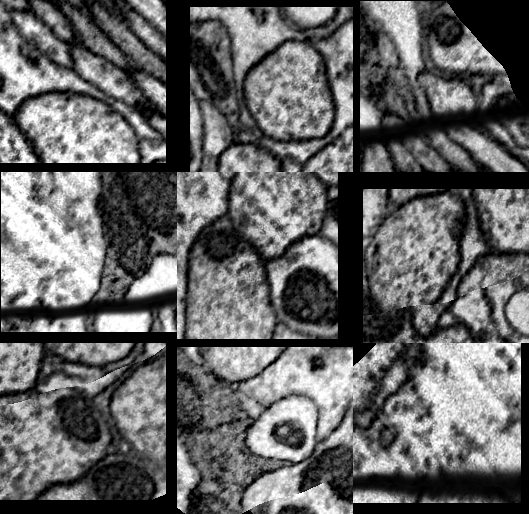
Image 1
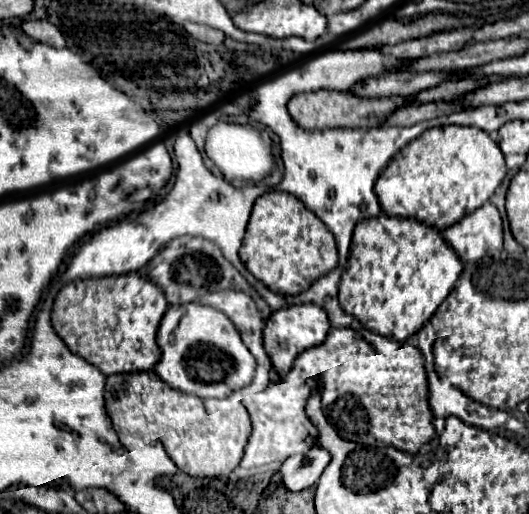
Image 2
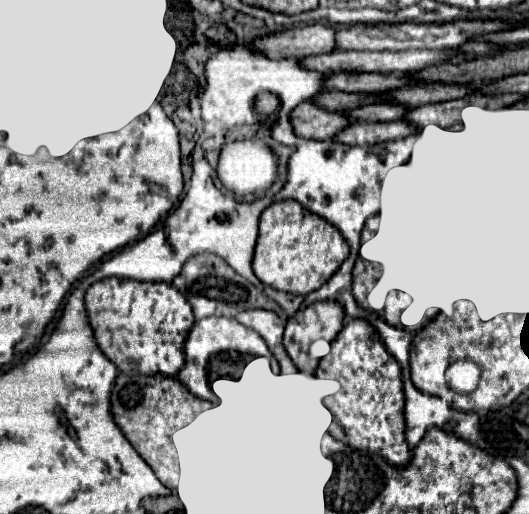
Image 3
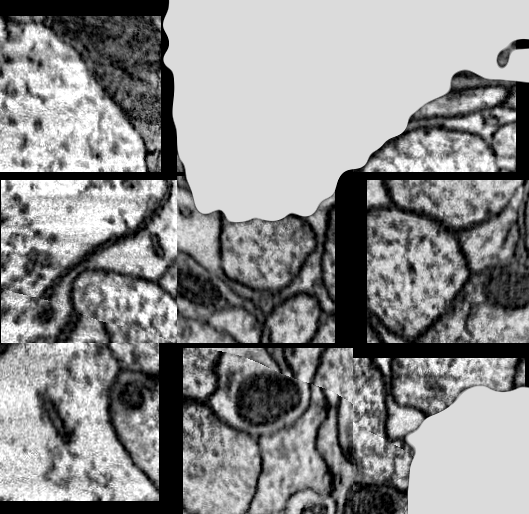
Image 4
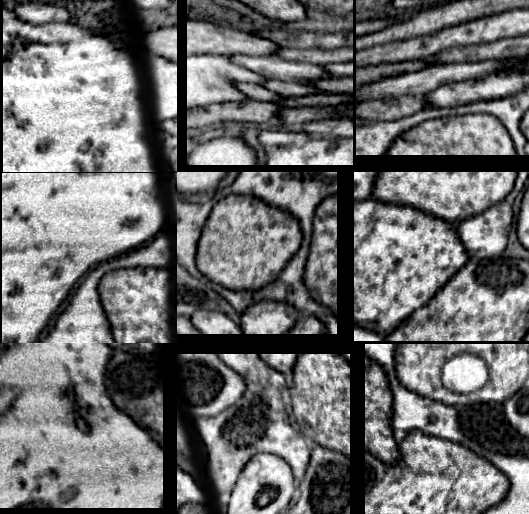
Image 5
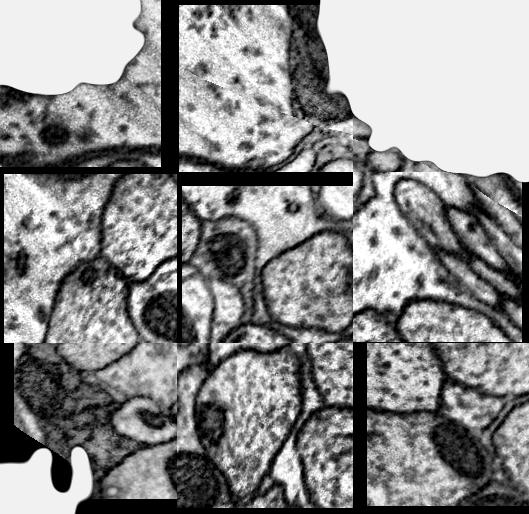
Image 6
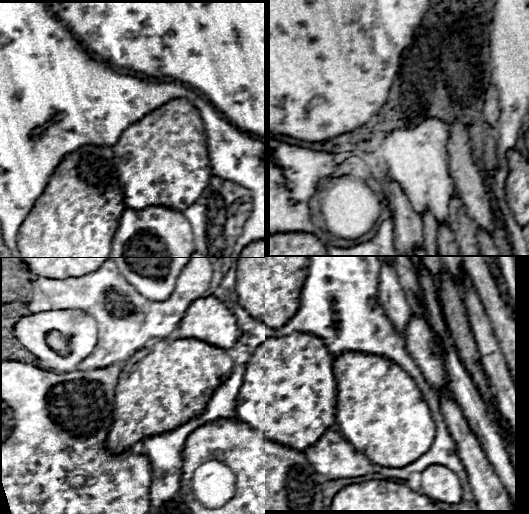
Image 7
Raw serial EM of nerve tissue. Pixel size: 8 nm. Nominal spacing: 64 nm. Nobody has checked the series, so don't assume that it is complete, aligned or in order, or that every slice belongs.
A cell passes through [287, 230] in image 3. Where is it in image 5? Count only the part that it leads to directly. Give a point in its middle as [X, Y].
[244, 246]

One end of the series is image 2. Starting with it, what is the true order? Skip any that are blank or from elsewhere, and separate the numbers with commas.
2, 6, 4, 3, 1, 7, 5

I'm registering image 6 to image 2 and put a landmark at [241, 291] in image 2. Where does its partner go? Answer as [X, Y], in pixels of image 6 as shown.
[242, 293]

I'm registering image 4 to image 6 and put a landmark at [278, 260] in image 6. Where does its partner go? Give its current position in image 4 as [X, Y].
[226, 255]

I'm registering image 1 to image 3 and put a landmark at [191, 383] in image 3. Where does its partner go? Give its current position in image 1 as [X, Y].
[272, 279]

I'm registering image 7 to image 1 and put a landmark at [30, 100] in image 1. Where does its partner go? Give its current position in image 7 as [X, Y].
[356, 354]

